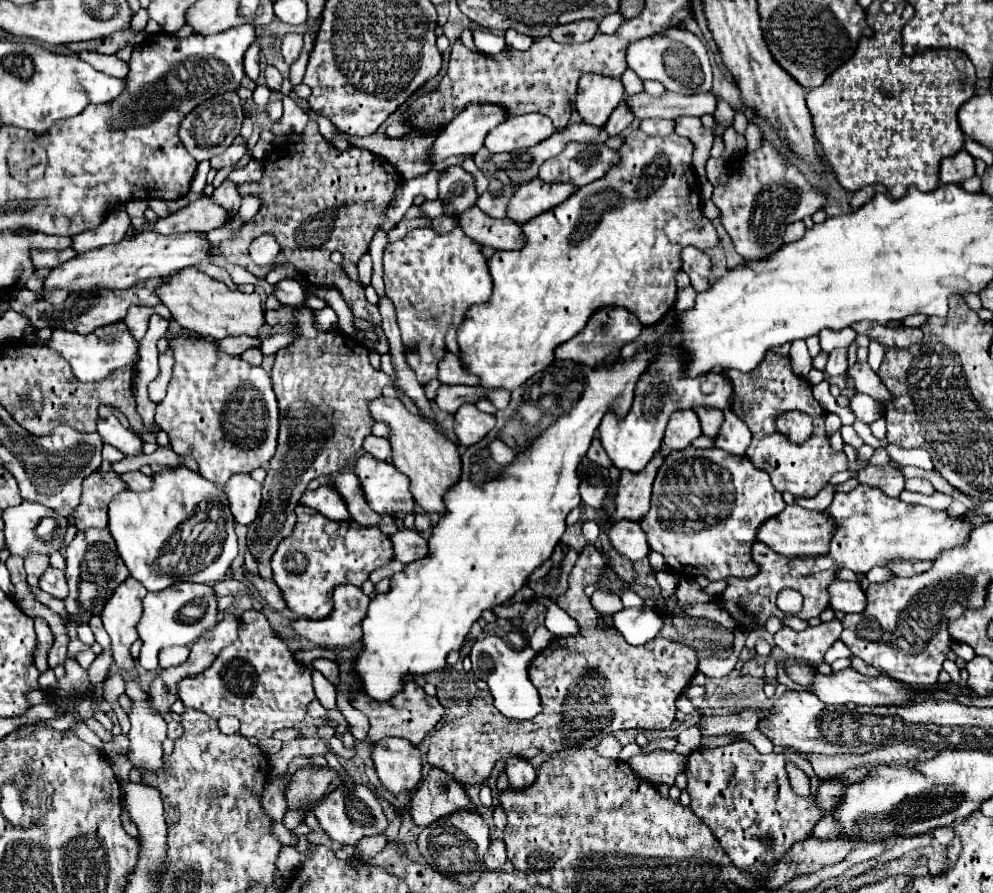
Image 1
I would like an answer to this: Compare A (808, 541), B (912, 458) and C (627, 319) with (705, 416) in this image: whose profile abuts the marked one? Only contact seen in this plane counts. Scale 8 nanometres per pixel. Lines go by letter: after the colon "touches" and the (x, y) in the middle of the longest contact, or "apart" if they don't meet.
A: apart
B: apart
C: apart

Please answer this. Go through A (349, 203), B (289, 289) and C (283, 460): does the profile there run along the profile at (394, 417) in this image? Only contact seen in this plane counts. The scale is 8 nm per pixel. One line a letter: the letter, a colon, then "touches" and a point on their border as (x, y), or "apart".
A: apart
B: apart
C: touches (369, 410)

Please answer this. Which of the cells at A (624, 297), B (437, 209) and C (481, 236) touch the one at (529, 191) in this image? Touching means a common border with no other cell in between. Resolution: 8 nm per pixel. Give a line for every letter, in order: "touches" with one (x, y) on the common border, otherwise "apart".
A: touches (548, 209)
B: apart
C: touches (514, 220)

